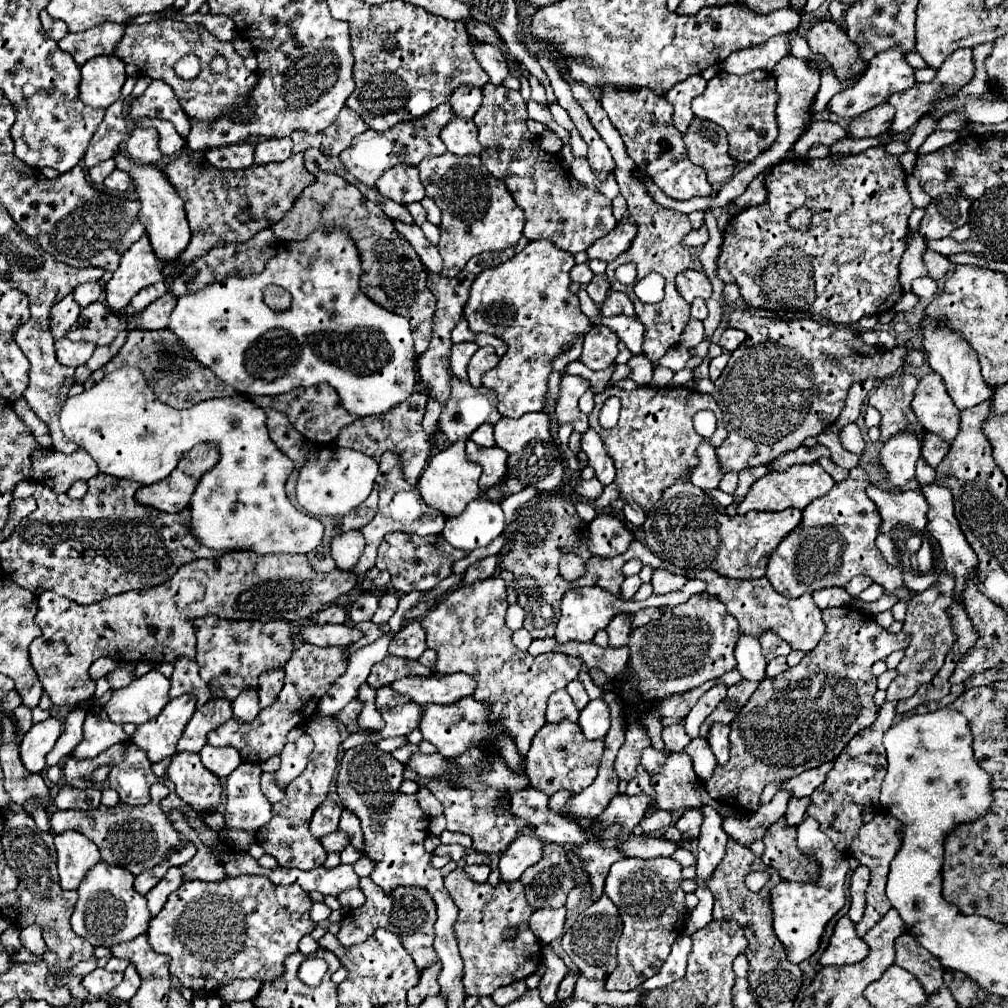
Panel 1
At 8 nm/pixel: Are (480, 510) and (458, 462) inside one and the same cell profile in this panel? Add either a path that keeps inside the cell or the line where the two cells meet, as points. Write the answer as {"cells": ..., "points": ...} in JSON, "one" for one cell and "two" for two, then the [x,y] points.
{"cells":"two","points":[[447,518],[459,515],[462,511],[464,511],[466,505],[470,503],[470,501],[482,497]]}

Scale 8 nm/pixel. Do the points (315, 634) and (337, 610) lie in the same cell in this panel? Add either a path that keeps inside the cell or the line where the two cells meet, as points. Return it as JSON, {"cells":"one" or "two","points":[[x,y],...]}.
{"cells":"two","points":[[315,620],[320,625],[325,625],[328,623],[331,623],[331,625],[343,625],[348,622]]}

